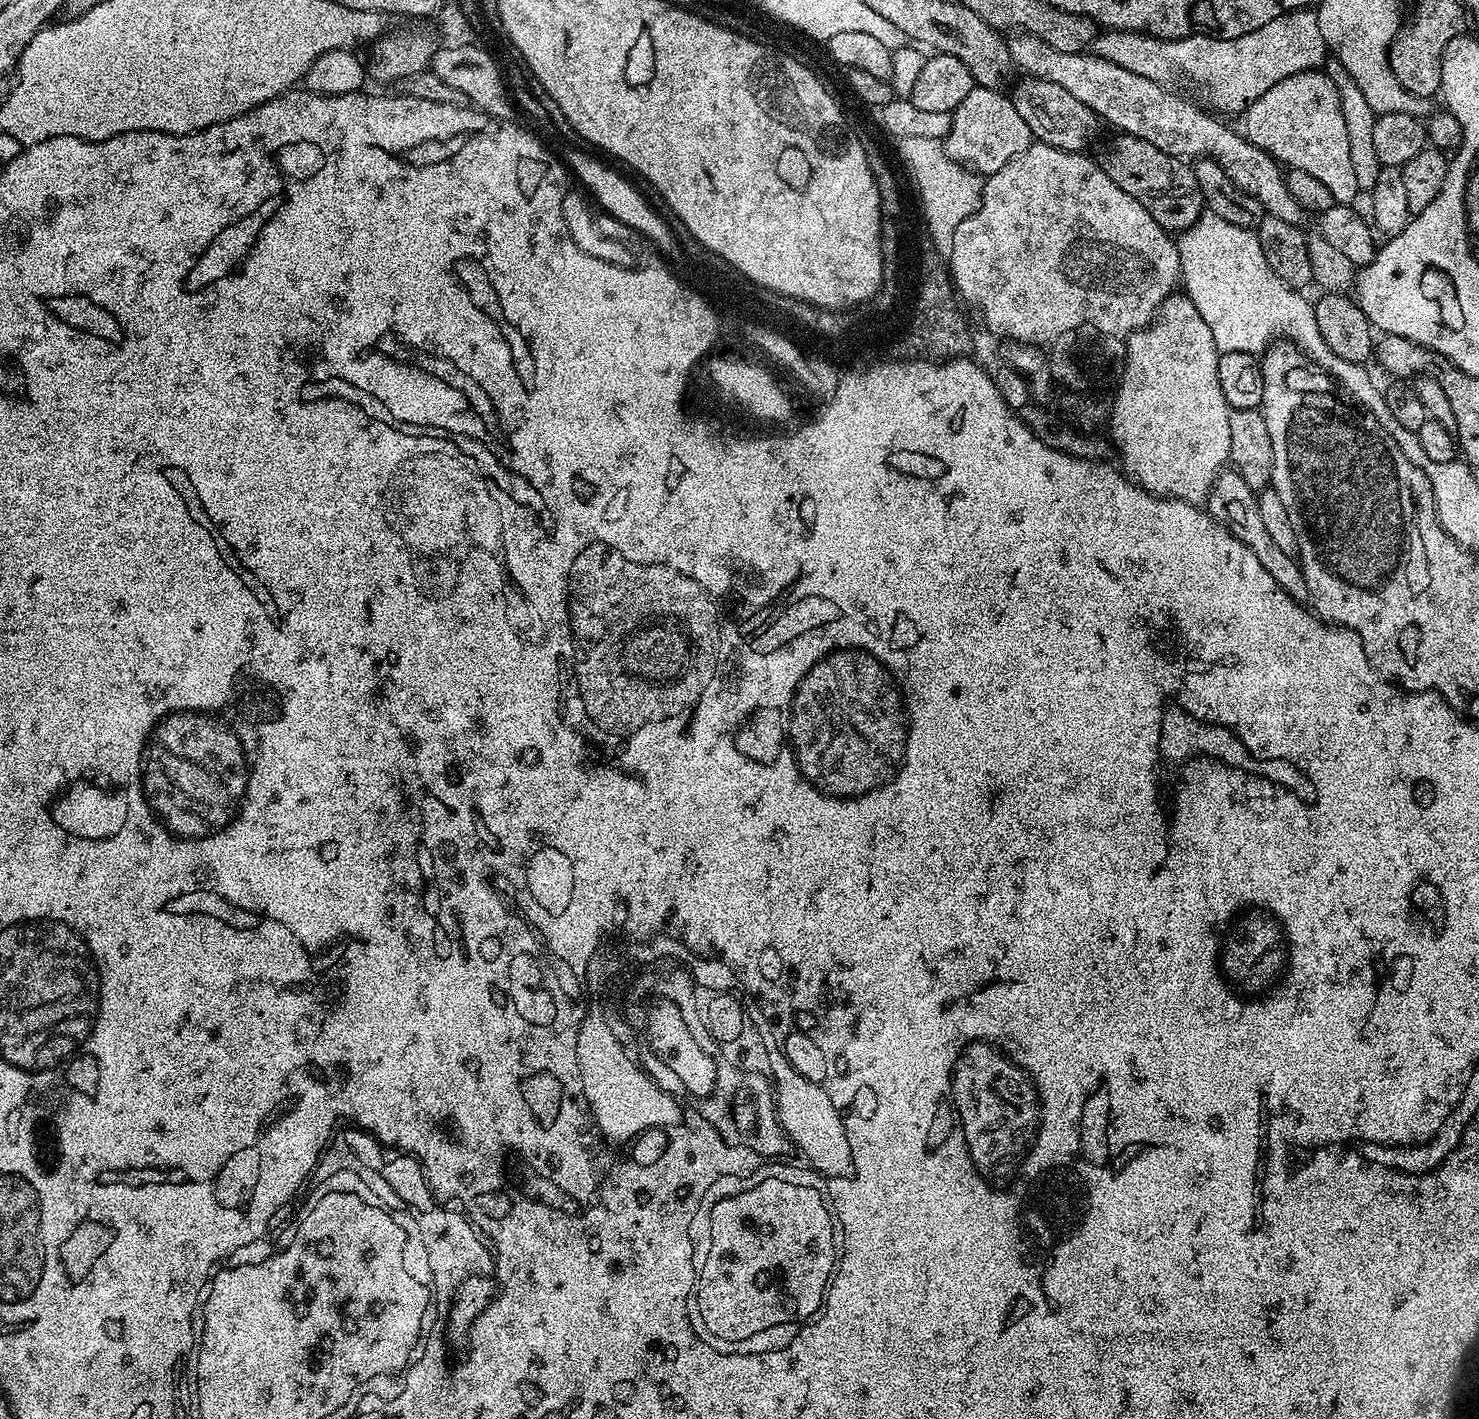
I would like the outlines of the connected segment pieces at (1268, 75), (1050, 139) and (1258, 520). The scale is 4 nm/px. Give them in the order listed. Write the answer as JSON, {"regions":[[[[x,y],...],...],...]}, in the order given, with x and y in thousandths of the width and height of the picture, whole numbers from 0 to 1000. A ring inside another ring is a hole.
{"regions":[[[[887,7],[870,8],[861,13],[861,16],[856,16],[856,18],[834,28],[826,28],[824,25],[816,24],[803,25],[799,28],[786,28],[775,23],[749,21],[742,25],[737,37],[767,52],[784,58],[801,54],[819,70],[821,75],[826,79],[836,80],[843,79],[846,73],[851,72],[851,69],[853,69],[859,61],[867,58],[867,55],[892,49],[897,42],[892,13]]],[[[692,55],[692,57],[683,65],[683,70],[686,78],[688,78],[691,86],[696,89],[698,97],[703,101],[709,101],[715,106],[732,108],[733,104],[738,99],[738,92],[742,88],[742,82],[740,78],[730,72],[723,66],[720,61],[715,58],[705,57],[698,55]]],[[[835,331],[826,333],[825,336],[821,340],[819,347],[817,349],[815,358],[825,369],[830,371],[832,376],[834,376],[834,379],[837,379],[837,382],[840,382],[842,385],[845,385],[845,388],[848,388],[851,396],[853,396],[853,399],[856,399],[856,402],[859,402],[859,406],[876,423],[882,424],[885,422],[883,407],[878,394],[876,392],[869,390],[861,383],[860,377],[857,376],[856,370],[853,369],[853,359],[850,345],[842,342],[842,337],[840,337],[838,333]]]]}

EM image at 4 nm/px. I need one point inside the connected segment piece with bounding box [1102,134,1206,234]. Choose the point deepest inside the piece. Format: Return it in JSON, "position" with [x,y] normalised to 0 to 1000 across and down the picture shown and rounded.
{"position":[789,130]}

